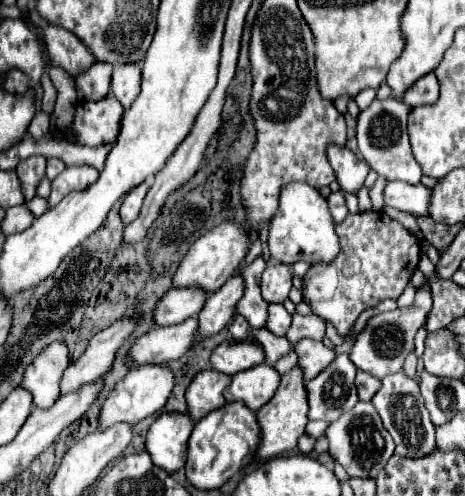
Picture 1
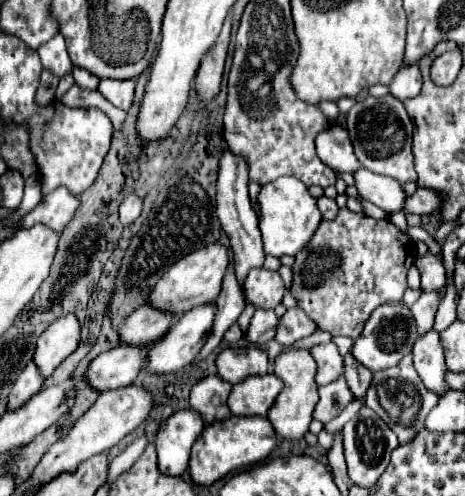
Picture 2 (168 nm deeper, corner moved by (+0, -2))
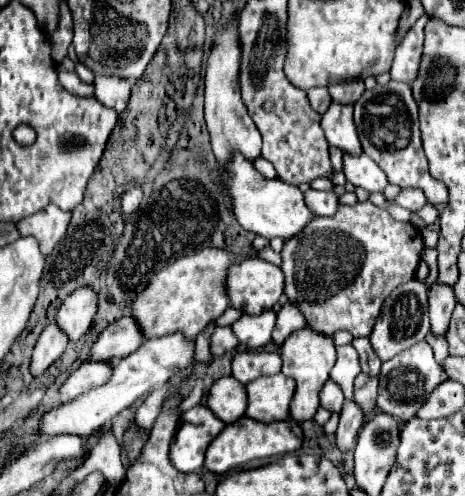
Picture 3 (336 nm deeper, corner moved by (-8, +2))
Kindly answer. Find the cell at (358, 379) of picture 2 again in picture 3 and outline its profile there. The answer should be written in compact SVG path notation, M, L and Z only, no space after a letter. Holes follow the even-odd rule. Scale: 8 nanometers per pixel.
M354 338L352 346L356 348L356 352L358 352L358 356L360 356L362 372L368 374L368 376L372 376L372 378L376 378L378 372L380 372L380 364L382 364L382 362L380 362L380 358L374 354L368 338Z

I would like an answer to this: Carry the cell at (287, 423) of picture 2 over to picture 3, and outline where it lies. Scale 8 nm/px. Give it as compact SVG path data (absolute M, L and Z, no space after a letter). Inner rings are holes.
M302 328L288 336L282 344L282 374L290 376L296 380L296 396L292 398L292 408L290 408L290 418L296 422L306 422L312 420L316 410L318 410L318 394L324 386L324 382L330 376L330 370L336 362L336 350L332 336L324 336L314 332L312 328Z

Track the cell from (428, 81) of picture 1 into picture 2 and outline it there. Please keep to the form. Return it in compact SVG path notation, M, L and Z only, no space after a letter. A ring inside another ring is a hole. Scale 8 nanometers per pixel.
M402 64L390 82L390 94L398 100L406 100L420 94L420 70L416 64Z

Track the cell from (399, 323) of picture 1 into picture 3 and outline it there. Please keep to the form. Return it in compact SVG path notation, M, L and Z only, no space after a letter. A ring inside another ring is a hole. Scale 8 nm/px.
M416 278L398 286L382 304L382 312L376 320L376 326L370 334L370 344L378 358L382 362L390 360L392 356L404 352L404 348L410 348L412 344L418 344L420 340L426 338L430 330L428 322L428 288L420 284Z

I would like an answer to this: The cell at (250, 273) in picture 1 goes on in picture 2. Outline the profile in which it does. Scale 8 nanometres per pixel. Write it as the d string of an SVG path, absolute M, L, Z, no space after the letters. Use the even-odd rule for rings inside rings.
M224 144L222 156L220 156L220 170L218 170L218 182L216 182L216 214L220 218L222 230L230 238L230 250L234 254L234 270L236 278L242 284L244 276L252 268L260 268L264 262L264 252L260 244L260 230L256 228L256 212L248 198L248 164L242 156L236 156L230 152L230 148Z

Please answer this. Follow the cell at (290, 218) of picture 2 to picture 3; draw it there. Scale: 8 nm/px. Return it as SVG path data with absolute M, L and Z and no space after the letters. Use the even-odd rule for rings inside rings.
M236 154L232 158L232 164L228 166L228 194L232 202L232 212L240 226L268 240L288 240L288 236L296 236L296 232L300 232L300 228L304 228L304 224L308 224L308 220L314 218L310 208L304 204L304 194L298 186L292 186L280 178L264 178L240 154Z

